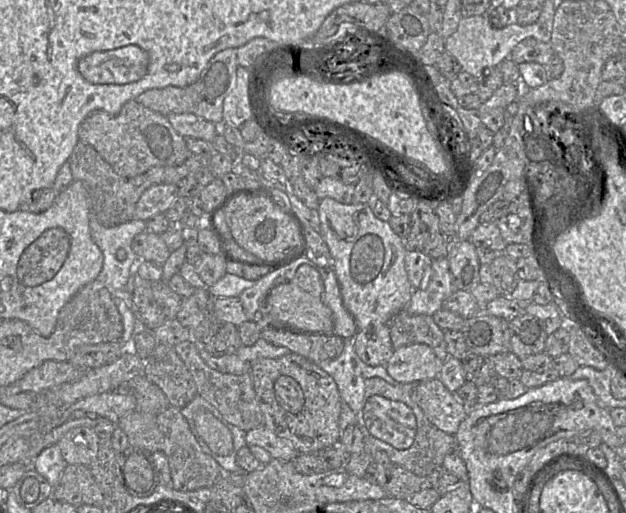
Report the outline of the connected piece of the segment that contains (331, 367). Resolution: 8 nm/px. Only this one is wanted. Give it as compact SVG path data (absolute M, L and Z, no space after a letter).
M345 339L344 350L336 359L324 360L315 364L317 364L319 368L327 372L335 380L342 401L346 403L355 413L358 412L360 409L360 404L364 400L366 379L379 377L388 383L397 383L387 373L385 366L370 366L360 359L354 350L353 339Z

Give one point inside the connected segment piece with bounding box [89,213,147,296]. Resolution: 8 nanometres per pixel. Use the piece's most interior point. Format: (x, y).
(119, 260)

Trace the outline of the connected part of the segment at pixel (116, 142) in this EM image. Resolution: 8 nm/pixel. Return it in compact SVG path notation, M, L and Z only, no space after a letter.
M129 100L117 114L93 111L80 123L79 141L92 146L113 170L123 177L140 175L152 167L177 166L190 155L185 138L169 122L167 116L153 111L136 100Z

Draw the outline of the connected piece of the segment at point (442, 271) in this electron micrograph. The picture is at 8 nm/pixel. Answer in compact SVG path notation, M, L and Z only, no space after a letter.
M448 258L431 259L430 282L425 290L415 289L405 308L413 315L429 315L442 308L443 302L454 292Z

